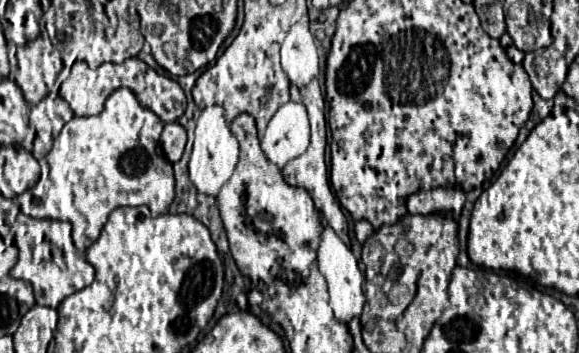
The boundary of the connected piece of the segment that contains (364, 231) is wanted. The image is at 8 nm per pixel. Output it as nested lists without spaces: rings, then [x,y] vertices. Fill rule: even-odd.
[[[366,220],[357,221],[355,223],[354,227],[355,238],[361,244],[363,244],[365,240],[367,240],[367,238],[369,238],[373,234],[374,231],[375,230],[372,227],[372,225]]]

